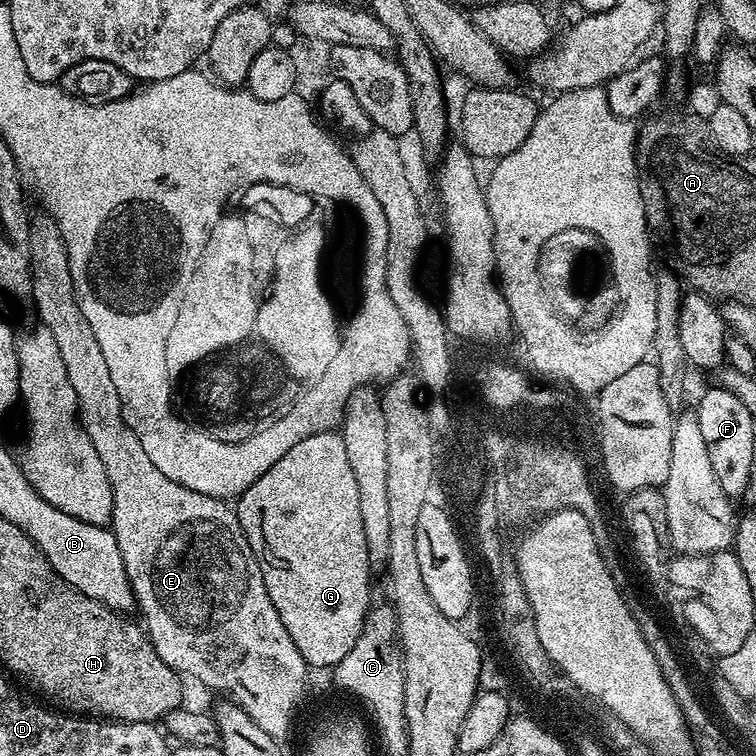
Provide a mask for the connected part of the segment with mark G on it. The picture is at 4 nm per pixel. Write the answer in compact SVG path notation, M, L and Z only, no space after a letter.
M322 430L314 436L307 436L302 442L293 444L290 450L286 450L286 454L280 456L278 462L274 462L270 470L266 470L266 474L262 474L262 478L255 480L240 495L235 501L234 511L246 534L246 542L250 542L250 550L254 550L256 560L260 563L262 578L266 582L270 600L274 602L282 618L282 626L286 626L286 634L294 638L294 646L298 646L298 654L302 654L302 658L313 669L335 669L336 664L342 662L342 658L346 658L350 650L354 650L354 642L358 642L362 634L364 621L368 619L370 605L373 603L371 600L372 576L374 576L374 569L370 566L370 558L366 550L366 530L362 528L362 502L358 496L358 478L354 478L354 469L350 466L349 455L346 454L346 442L343 435L339 431Z

